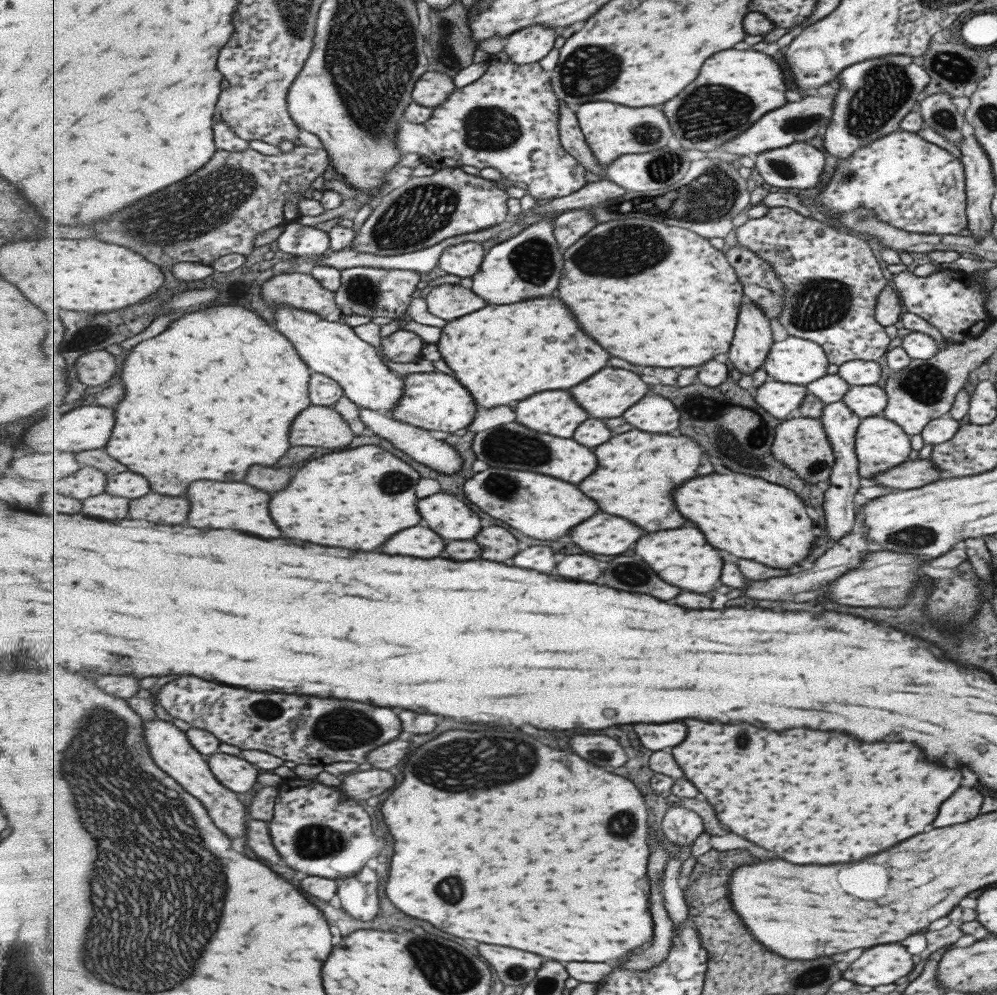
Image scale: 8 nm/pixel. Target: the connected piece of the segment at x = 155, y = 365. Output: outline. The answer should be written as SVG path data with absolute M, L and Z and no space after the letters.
M213 306L199 312L193 312L189 316L183 316L181 320L173 322L167 332L153 340L145 340L139 346L133 348L133 352L126 357L121 370L121 382L125 382L127 398L119 404L119 424L115 426L115 436L110 438L106 451L119 462L131 468L131 472L143 474L155 492L167 494L167 496L183 496L187 494L189 486L197 480L219 480L219 482L241 482L245 480L247 472L255 464L273 466L277 464L287 452L289 452L289 432L295 422L295 418L312 405L310 399L310 380L313 374L307 361L302 359L298 349L281 331L271 328L261 316L255 312L247 312L247 308L239 306Z

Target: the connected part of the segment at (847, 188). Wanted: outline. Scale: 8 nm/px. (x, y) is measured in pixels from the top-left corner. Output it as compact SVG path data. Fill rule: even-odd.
M896 131L881 139L865 144L853 152L849 158L837 158L829 181L823 186L821 194L814 200L824 206L823 212L830 218L833 228L839 232L850 233L849 228L841 226L834 218L834 210L849 211L855 208L869 208L875 211L877 219L893 228L919 234L959 234L967 226L965 216L966 195L964 194L963 165L945 149L925 142L915 132Z

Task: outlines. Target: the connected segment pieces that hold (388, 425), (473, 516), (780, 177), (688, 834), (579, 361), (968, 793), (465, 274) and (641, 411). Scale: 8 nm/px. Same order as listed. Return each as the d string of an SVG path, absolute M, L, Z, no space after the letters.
M359 408L359 418L365 422L370 432L387 438L389 442L392 442L399 450L403 450L405 454L409 454L417 462L421 462L421 464L437 470L441 474L449 474L449 476L453 476L453 474L463 470L463 457L461 457L457 447L447 441L437 440L429 430L407 424L393 418L390 414L369 410L369 408Z
M441 492L423 498L419 510L423 512L423 524L449 540L473 540L483 528L481 516L451 494Z
M795 142L785 148L754 156L755 169L763 181L780 190L819 188L825 158L809 142Z
M670 806L661 822L666 838L677 846L689 846L705 832L703 818L682 806Z
M533 297L513 304L488 304L480 311L448 321L436 344L444 362L455 377L471 391L478 407L493 408L499 404L511 404L513 400L525 400L545 390L567 390L585 382L599 370L603 370L611 354L601 344L581 330L573 310L559 298Z
M957 788L941 806L931 828L943 828L959 822L967 822L979 814L981 794L969 788Z
M461 242L445 248L439 267L448 274L459 276L462 281L469 283L471 278L482 268L485 260L484 244L479 242Z
M659 394L645 396L623 418L645 432L673 432L675 428L679 428L681 422L677 406L671 404L669 398L663 398Z

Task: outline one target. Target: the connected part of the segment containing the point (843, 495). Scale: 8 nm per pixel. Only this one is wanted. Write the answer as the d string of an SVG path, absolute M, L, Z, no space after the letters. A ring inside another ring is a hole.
M843 401L833 402L823 406L819 421L823 425L823 431L827 435L827 440L831 442L835 464L829 474L829 485L823 494L823 519L826 520L823 533L827 534L829 545L832 546L835 541L839 541L845 533L851 530L855 508L853 508L853 496L857 494L859 488L859 475L857 472L857 459L854 453L854 436L860 418Z

